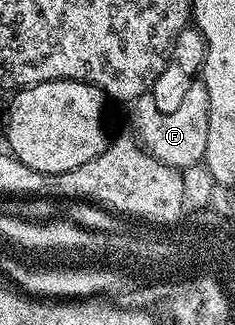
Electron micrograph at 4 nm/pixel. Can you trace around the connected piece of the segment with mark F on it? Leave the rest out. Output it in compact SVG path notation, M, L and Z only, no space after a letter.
M197 78L187 88L181 105L171 114L159 113L152 108L147 108L147 111L135 109L133 124L137 127L135 136L138 143L161 164L171 165L178 169L198 165L203 160L205 146L207 146L208 114L202 104L203 97L204 81Z

